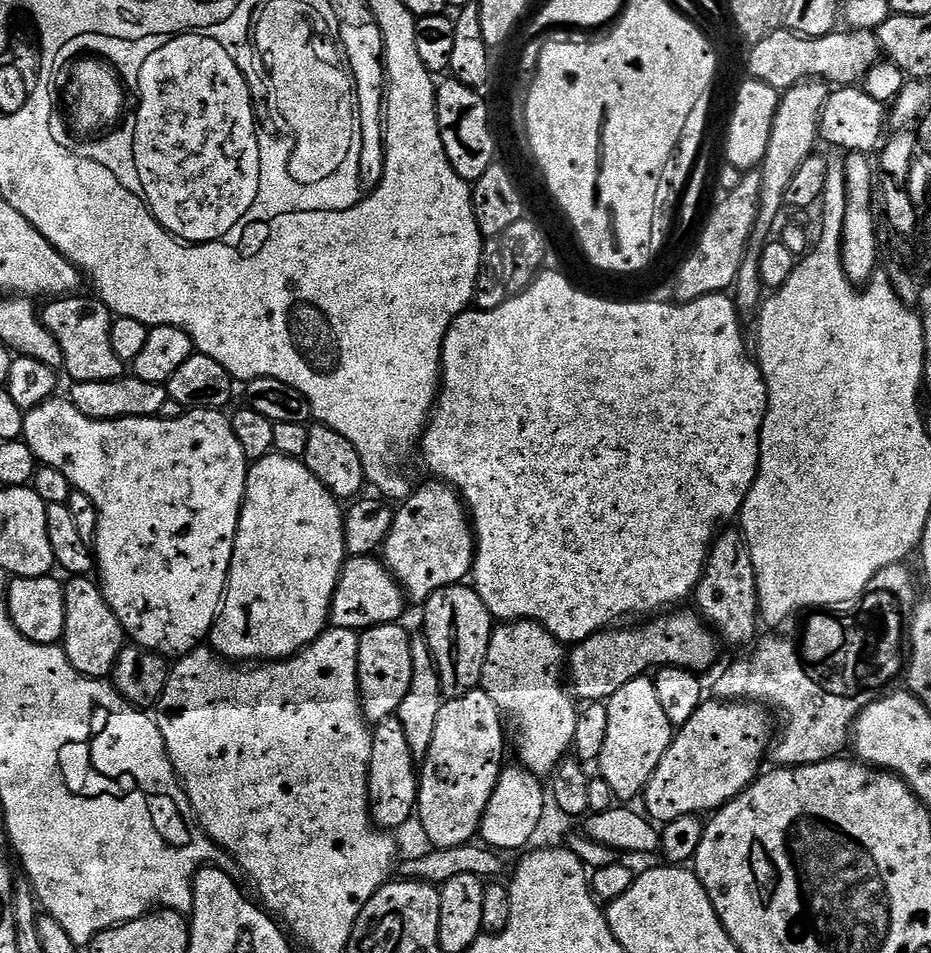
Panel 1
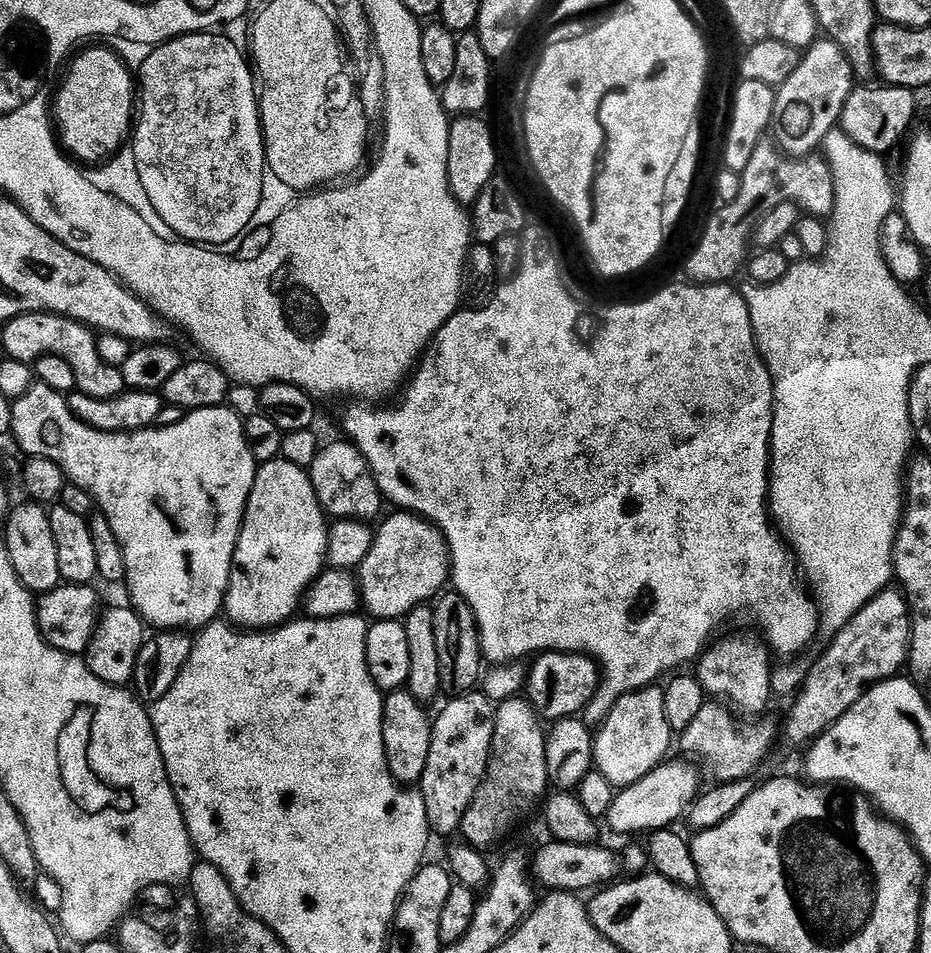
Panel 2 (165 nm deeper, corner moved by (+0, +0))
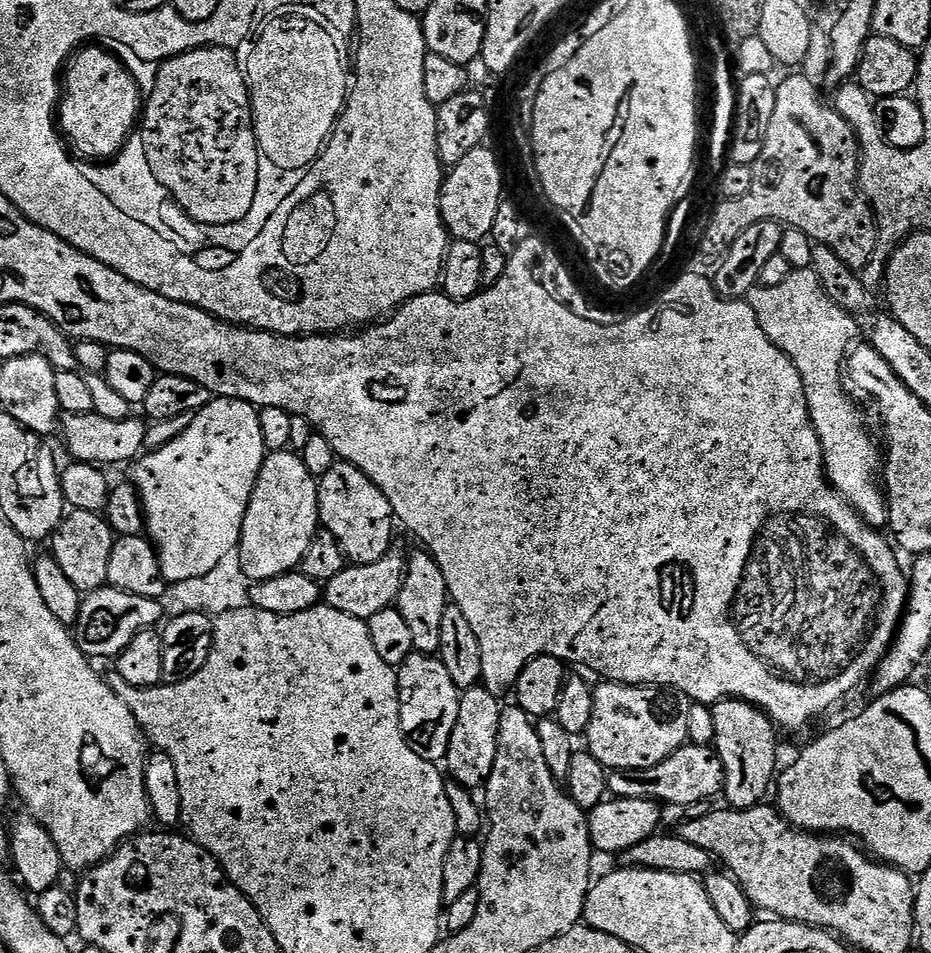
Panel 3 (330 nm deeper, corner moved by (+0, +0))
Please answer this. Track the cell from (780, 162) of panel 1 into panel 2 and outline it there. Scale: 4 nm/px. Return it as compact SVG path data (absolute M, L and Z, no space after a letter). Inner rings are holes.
M820 38L808 45L806 51L801 55L800 65L786 78L786 82L780 85L776 92L776 110L774 113L775 139L779 147L783 149L789 157L804 158L823 145L826 134L837 127L840 122L840 115L846 106L846 98L852 93L854 87L854 73L851 62L847 60L846 54L835 44L832 39Z

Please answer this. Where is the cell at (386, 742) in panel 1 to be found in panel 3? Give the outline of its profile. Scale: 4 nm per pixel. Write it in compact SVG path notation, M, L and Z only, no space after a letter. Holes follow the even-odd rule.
M413 652L396 668L396 681L400 691L400 729L406 746L426 758L440 762L448 755L448 746L454 726L458 722L461 689L456 687L454 678L446 671L446 666L436 656L424 656Z

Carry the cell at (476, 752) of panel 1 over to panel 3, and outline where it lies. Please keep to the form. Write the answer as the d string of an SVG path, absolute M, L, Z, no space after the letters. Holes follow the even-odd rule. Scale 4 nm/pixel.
M483 686L467 689L461 695L460 709L458 710L458 722L452 731L448 755L446 757L446 772L453 781L469 790L476 790L487 780L498 742L498 722L501 702L498 701L497 693L489 692Z

